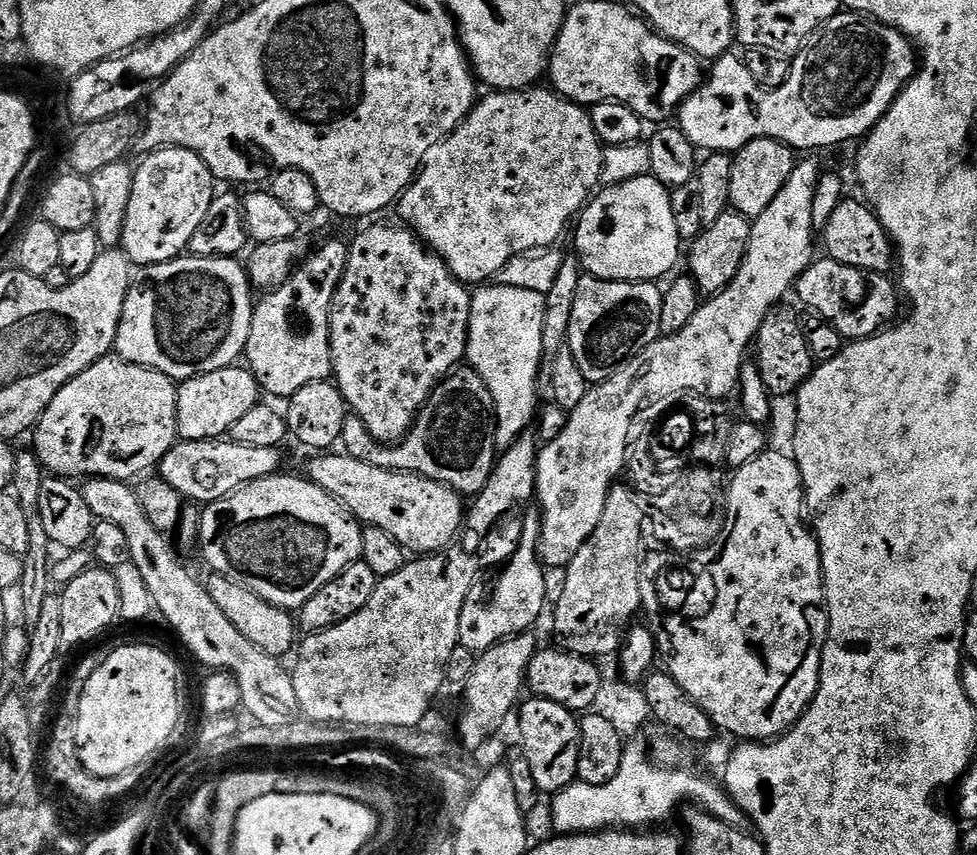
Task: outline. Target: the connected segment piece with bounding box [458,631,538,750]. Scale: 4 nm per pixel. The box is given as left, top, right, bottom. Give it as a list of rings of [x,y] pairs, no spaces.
[[[524,631],[520,635],[498,641],[492,648],[481,651],[477,655],[474,670],[468,681],[462,685],[464,713],[460,716],[458,740],[465,749],[473,750],[472,748],[482,747],[484,739],[491,732],[498,731],[511,712],[513,715],[521,699],[520,691],[523,693],[526,688],[528,666],[537,651],[538,643],[533,633]]]

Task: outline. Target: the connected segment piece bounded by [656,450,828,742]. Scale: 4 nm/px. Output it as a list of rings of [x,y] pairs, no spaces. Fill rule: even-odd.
[[[769,450],[762,453],[754,462],[746,462],[746,466],[735,469],[736,476],[726,488],[726,512],[730,517],[730,523],[726,528],[726,535],[723,537],[724,544],[724,568],[712,568],[708,576],[716,576],[712,584],[716,584],[716,592],[724,596],[724,592],[736,592],[736,600],[728,596],[728,600],[720,600],[716,596],[716,608],[708,608],[708,624],[676,624],[680,632],[664,632],[660,628],[660,637],[656,640],[656,651],[659,659],[664,659],[663,667],[669,676],[694,698],[694,702],[701,710],[712,719],[713,725],[724,732],[729,732],[732,736],[740,736],[744,742],[771,742],[784,735],[807,710],[808,705],[816,696],[816,691],[820,685],[820,651],[824,648],[824,639],[828,636],[828,610],[824,603],[824,572],[820,569],[820,545],[816,543],[816,537],[804,525],[804,520],[800,515],[805,515],[806,501],[804,498],[804,483],[802,474],[798,470],[795,459],[791,455],[783,456],[780,452]]]

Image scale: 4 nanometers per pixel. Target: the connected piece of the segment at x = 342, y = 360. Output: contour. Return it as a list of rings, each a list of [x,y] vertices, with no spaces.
[[[403,223],[396,224],[376,224],[373,228],[368,228],[365,232],[357,234],[348,244],[348,261],[346,270],[340,279],[338,290],[332,299],[332,376],[334,383],[339,388],[345,405],[358,417],[374,434],[374,438],[382,444],[395,445],[404,439],[409,428],[415,422],[424,407],[429,396],[442,380],[452,375],[458,365],[465,359],[468,350],[468,323],[470,322],[470,310],[472,309],[472,292],[465,284],[457,278],[448,268],[448,263],[441,256],[436,255],[411,228]]]

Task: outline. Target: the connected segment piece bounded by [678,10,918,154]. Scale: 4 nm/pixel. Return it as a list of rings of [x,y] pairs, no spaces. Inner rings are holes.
[[[841,10],[836,15],[831,16],[828,21],[818,30],[814,30],[814,34],[810,34],[810,38],[801,46],[800,51],[795,53],[790,60],[791,68],[788,77],[777,88],[764,88],[751,76],[750,70],[744,64],[743,59],[739,55],[729,54],[720,57],[711,65],[712,73],[707,73],[706,79],[701,83],[700,87],[680,105],[678,109],[678,127],[686,134],[686,138],[690,138],[690,142],[698,150],[705,153],[710,152],[727,152],[735,154],[740,149],[747,146],[751,140],[779,140],[781,144],[793,149],[801,148],[804,154],[808,154],[811,148],[836,148],[839,144],[844,144],[847,140],[859,141],[868,135],[878,121],[883,118],[890,110],[890,106],[898,98],[898,94],[911,82],[916,74],[918,67],[918,52],[914,47],[911,39],[905,36],[896,28],[890,27],[889,24],[883,24],[881,20],[873,20],[871,16],[862,16],[858,12],[851,10]]]

